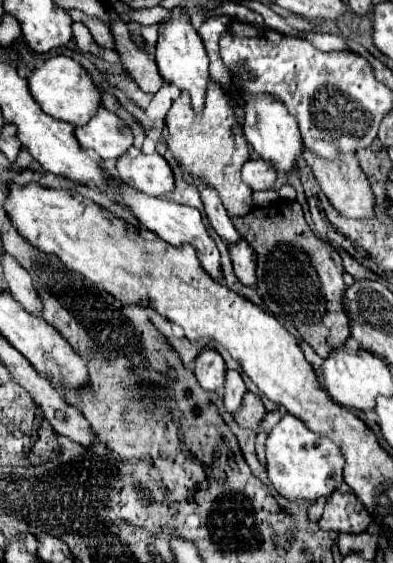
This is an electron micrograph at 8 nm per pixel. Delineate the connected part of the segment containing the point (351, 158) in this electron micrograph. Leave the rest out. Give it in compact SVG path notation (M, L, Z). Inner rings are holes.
M303 147L303 157L309 163L309 167L315 173L317 183L321 185L323 193L327 195L327 199L331 201L331 205L349 219L373 219L375 217L375 193L365 177L365 173L359 167L359 161L355 155L347 155L345 159L335 159L333 163L321 163L321 159L317 159L317 155L309 155L309 151L305 151Z

